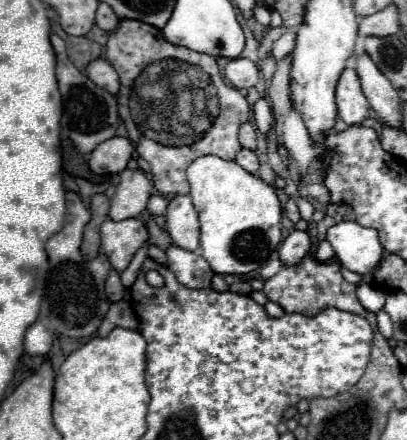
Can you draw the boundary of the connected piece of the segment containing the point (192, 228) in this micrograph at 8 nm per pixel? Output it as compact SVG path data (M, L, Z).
M189 194L175 196L169 202L165 214L165 230L169 232L169 236L177 246L185 250L199 248L199 220Z

